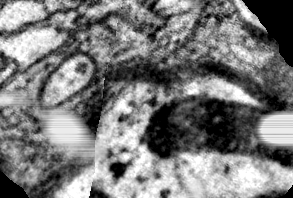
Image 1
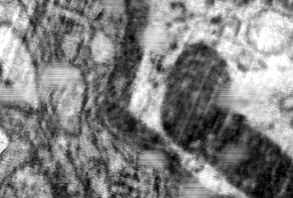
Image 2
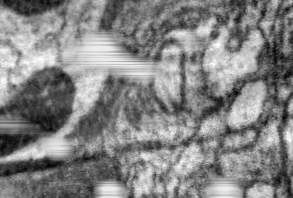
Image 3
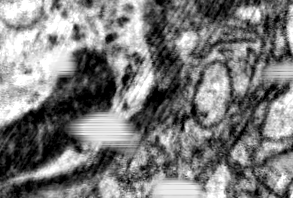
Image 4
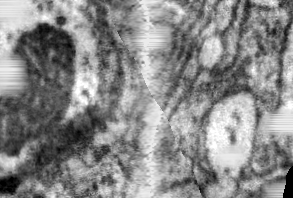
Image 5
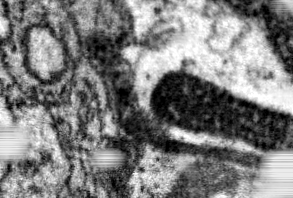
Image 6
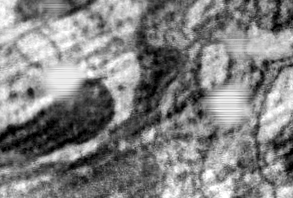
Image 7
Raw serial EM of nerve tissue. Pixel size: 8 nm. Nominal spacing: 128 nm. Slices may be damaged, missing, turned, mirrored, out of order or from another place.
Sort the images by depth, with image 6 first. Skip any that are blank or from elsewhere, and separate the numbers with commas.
6, 7, 3, 1, 4, 2, 5

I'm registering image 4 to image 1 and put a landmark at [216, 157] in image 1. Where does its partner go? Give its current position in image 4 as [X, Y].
[45, 102]

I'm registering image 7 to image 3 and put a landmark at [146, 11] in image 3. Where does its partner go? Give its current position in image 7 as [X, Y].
[175, 14]

